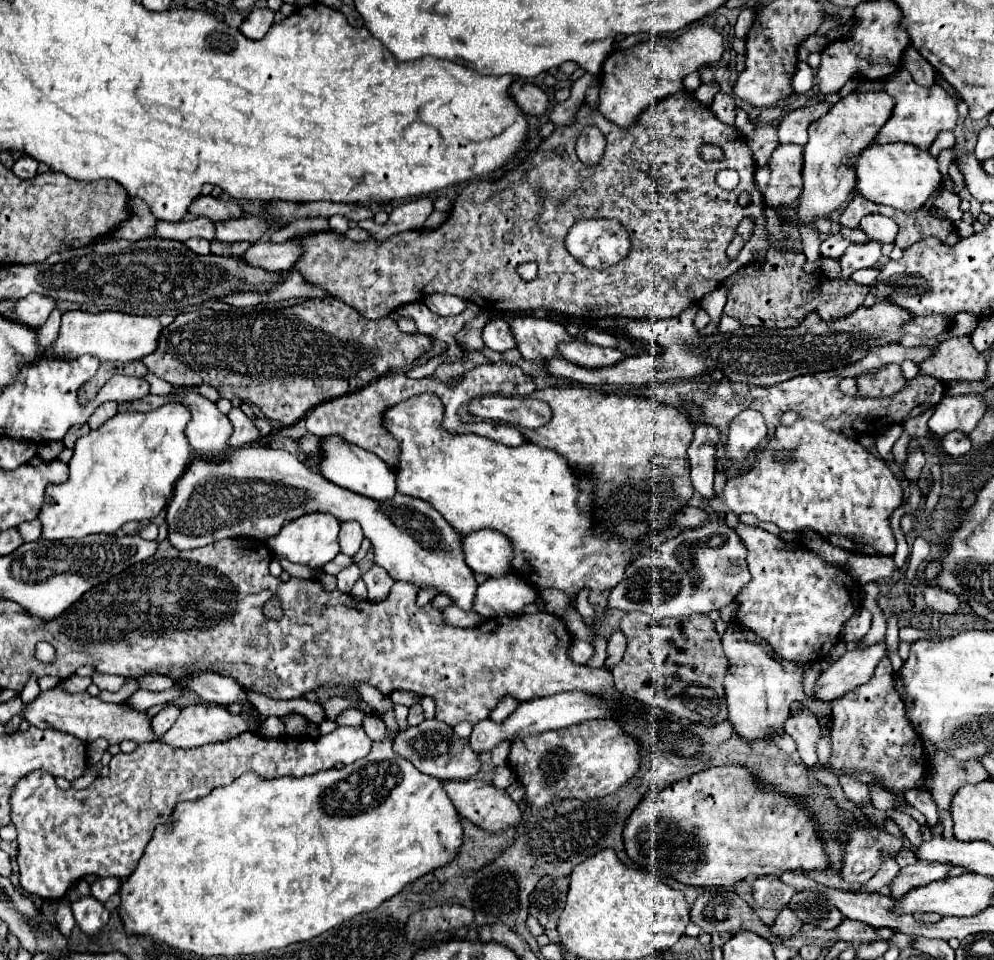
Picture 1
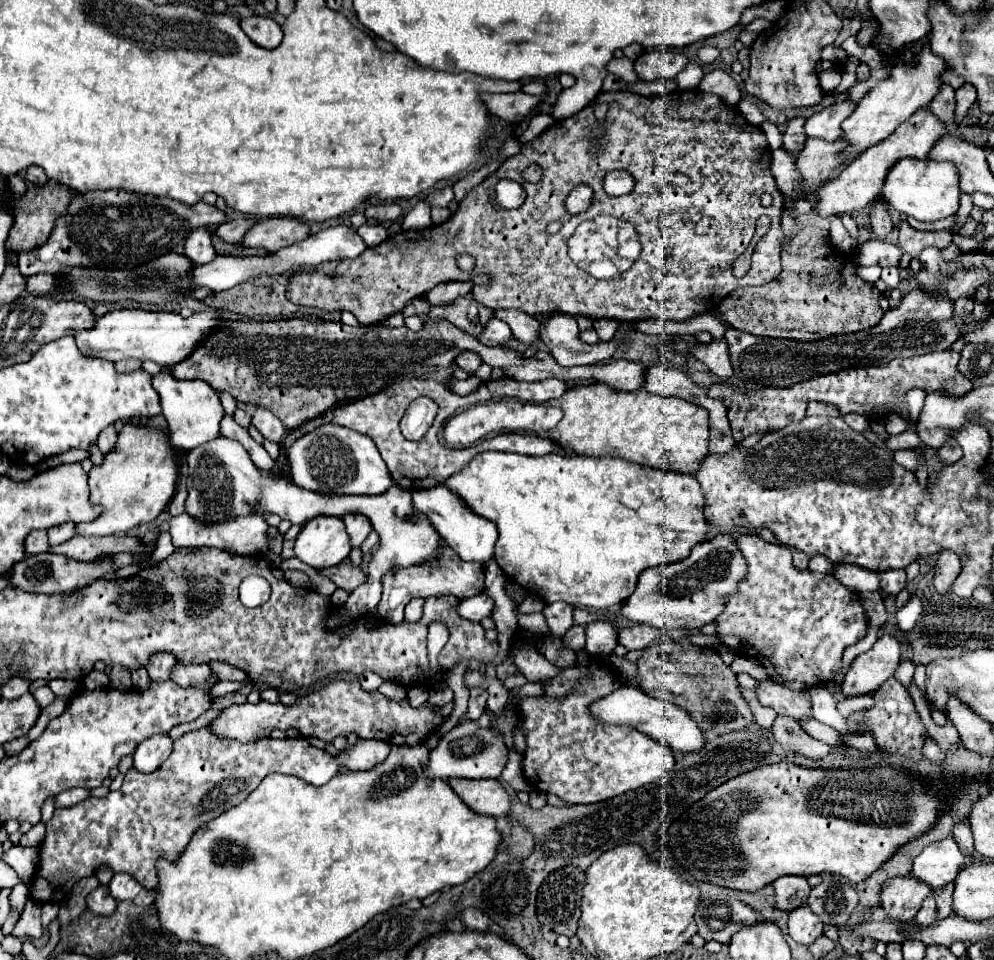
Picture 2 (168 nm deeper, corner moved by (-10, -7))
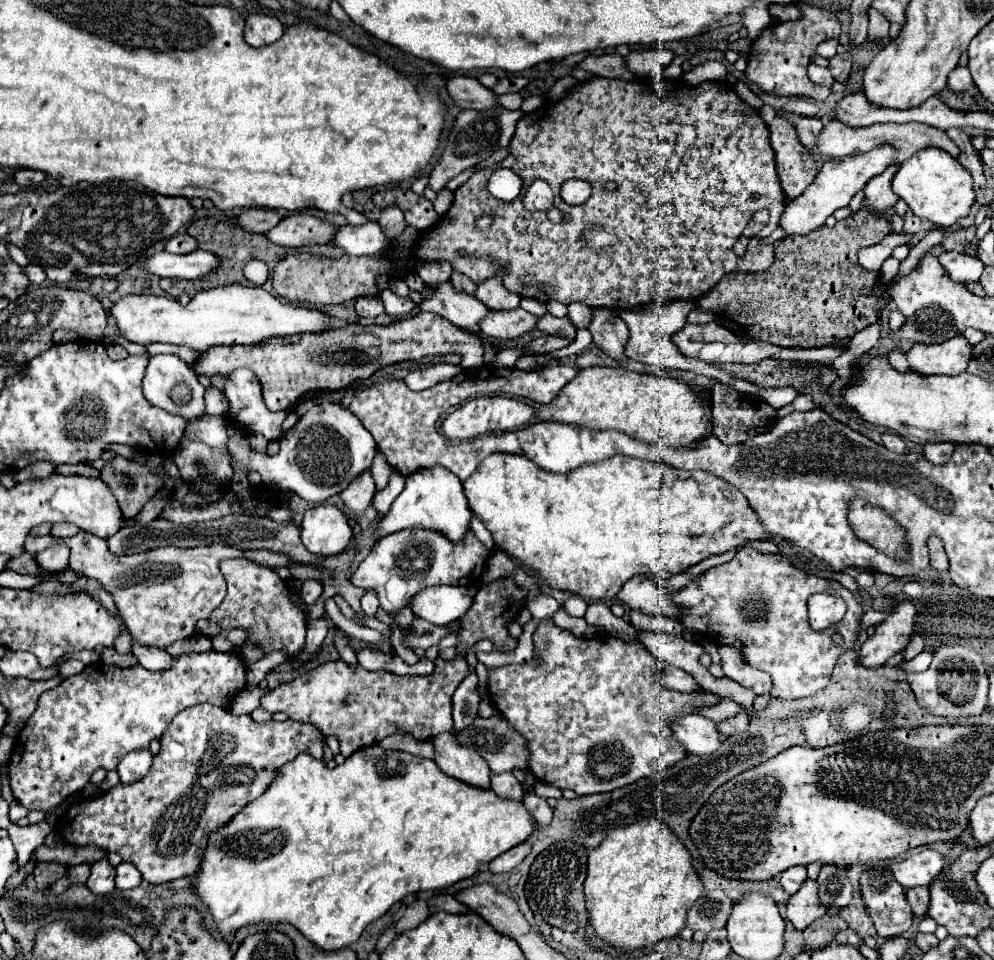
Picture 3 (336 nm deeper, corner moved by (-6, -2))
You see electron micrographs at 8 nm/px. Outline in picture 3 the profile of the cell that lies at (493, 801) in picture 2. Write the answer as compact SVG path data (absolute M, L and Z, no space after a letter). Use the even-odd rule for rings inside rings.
M440 733L432 739L434 743L434 761L450 777L466 781L476 787L490 787L490 767L478 751L472 747L460 745L456 733Z

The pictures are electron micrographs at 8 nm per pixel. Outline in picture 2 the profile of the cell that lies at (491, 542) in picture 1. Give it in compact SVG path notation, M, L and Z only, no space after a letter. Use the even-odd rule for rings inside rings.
M434 486L434 488L426 488L426 490L416 490L412 494L412 502L416 504L416 508L420 512L424 512L432 524L436 524L436 530L440 532L440 536L444 536L444 542L466 562L478 562L482 566L488 566L488 562L494 558L494 548L496 548L496 540L498 540L498 530L494 522L488 522L480 516L476 516L472 510L468 510L464 506L464 502L460 502L460 498L450 492L446 486Z

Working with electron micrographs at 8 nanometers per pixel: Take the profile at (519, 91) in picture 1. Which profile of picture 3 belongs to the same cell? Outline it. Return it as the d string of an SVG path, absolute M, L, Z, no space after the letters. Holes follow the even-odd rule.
M456 75L446 81L446 91L452 101L462 109L488 109L494 107L494 93L478 83L474 77Z

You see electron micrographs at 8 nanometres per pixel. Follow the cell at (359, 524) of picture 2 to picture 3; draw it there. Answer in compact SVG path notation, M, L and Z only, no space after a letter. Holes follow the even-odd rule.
M364 471L356 479L352 479L352 483L340 493L340 497L346 503L346 507L352 513L358 515L358 513L364 513L366 511L366 507L370 505L374 493L376 493L374 479L372 479L370 471Z

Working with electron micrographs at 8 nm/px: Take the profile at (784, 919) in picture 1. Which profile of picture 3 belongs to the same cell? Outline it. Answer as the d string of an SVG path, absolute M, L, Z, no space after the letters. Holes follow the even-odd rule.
M806 879L804 885L790 897L790 903L786 907L786 917L796 929L802 931L824 913L826 913L826 907L818 899L818 883L812 879Z

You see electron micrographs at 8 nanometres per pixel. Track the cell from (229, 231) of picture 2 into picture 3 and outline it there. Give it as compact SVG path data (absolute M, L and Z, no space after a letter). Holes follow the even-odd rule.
M246 209L240 213L240 223L244 223L244 227L252 227L252 231L258 233L270 231L280 223L280 219L284 219L284 215L270 209Z

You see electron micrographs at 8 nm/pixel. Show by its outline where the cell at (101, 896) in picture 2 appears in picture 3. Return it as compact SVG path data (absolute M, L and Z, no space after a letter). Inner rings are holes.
M104 857L102 861L98 861L98 863L92 865L92 873L90 873L86 885L90 887L92 893L106 895L106 893L114 891L114 877L116 877L116 869Z

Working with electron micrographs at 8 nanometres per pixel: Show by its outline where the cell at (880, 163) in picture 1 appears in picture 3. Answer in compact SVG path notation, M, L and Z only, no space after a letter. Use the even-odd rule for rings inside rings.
M928 147L904 161L892 181L892 189L902 201L906 201L914 215L930 219L940 229L948 229L958 219L966 217L976 201L974 179L970 171L964 169L958 159L946 151L940 151L938 147Z

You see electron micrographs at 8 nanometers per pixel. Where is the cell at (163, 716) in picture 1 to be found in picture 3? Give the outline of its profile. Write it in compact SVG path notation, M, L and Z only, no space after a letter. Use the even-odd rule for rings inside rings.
M148 749L132 751L132 753L124 755L124 759L118 763L118 769L116 769L120 783L128 785L128 783L140 781L148 773L150 763L152 763L152 755Z

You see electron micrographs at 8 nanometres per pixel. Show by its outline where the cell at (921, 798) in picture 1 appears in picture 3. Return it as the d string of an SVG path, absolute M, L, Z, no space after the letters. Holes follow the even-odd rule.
M924 849L918 855L912 855L904 861L892 863L892 875L894 879L904 887L928 887L928 883L938 875L938 871L944 867L944 857L932 849Z

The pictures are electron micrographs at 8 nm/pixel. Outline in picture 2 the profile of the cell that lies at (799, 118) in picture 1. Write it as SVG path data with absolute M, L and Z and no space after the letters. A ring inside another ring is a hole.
M836 102L828 108L824 108L822 112L816 112L814 116L810 116L804 124L806 136L808 138L822 138L828 142L834 142L840 138L840 124L852 114L856 106L852 102Z

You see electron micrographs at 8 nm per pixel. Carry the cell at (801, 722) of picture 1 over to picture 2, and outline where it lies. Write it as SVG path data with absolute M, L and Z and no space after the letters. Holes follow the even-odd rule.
M768 680L768 684L760 684L756 692L760 704L774 708L778 714L790 716L796 722L812 716L812 702L808 690L790 690L782 684Z

